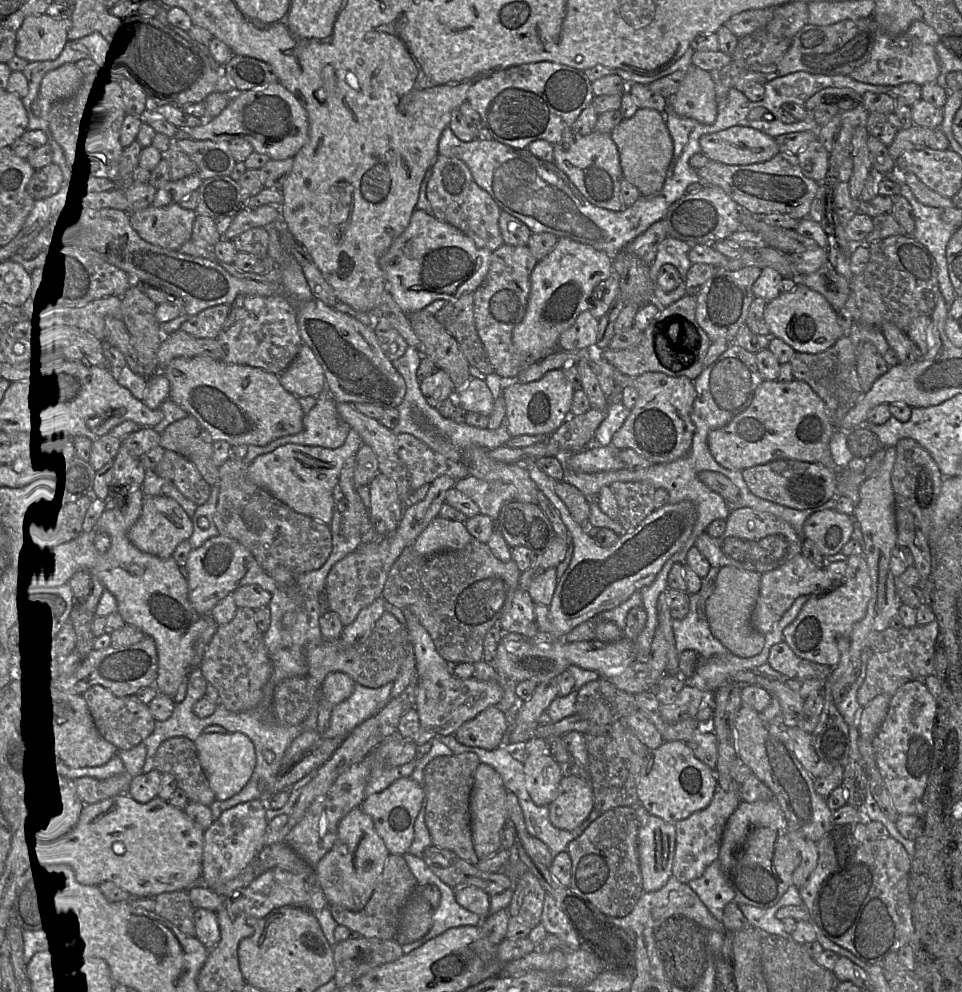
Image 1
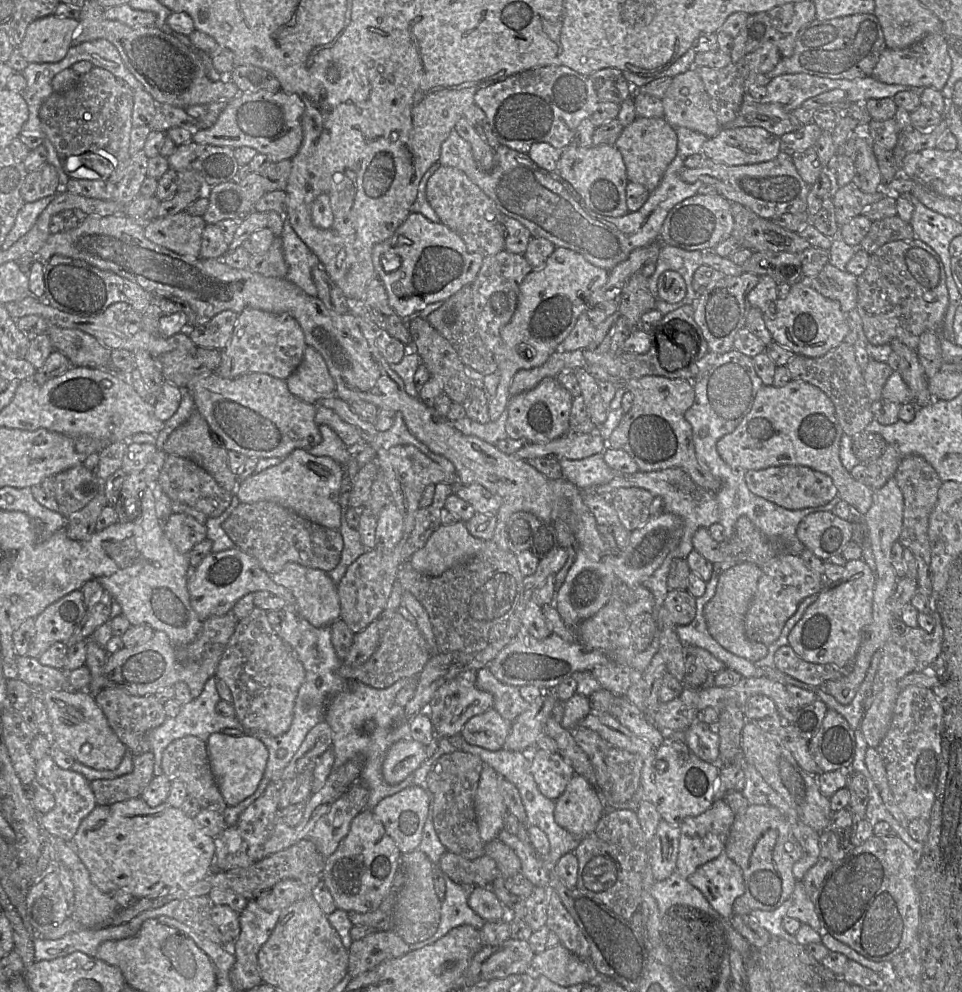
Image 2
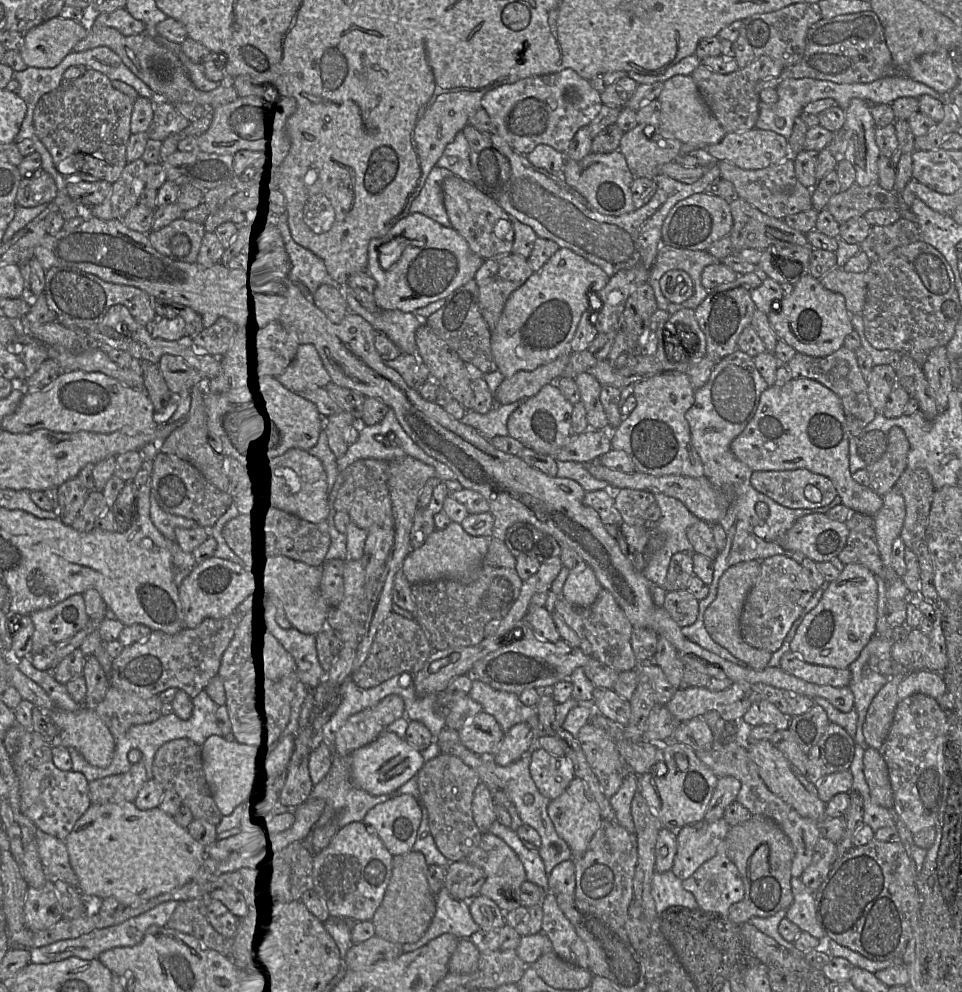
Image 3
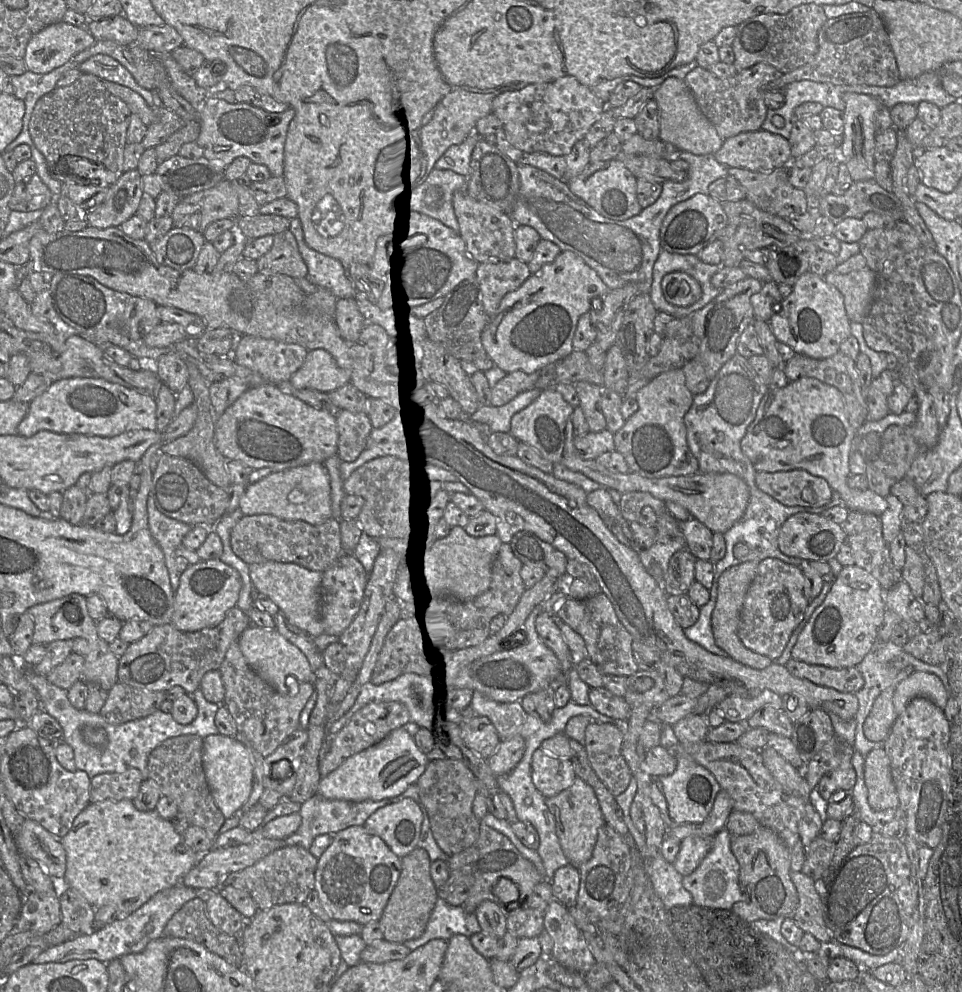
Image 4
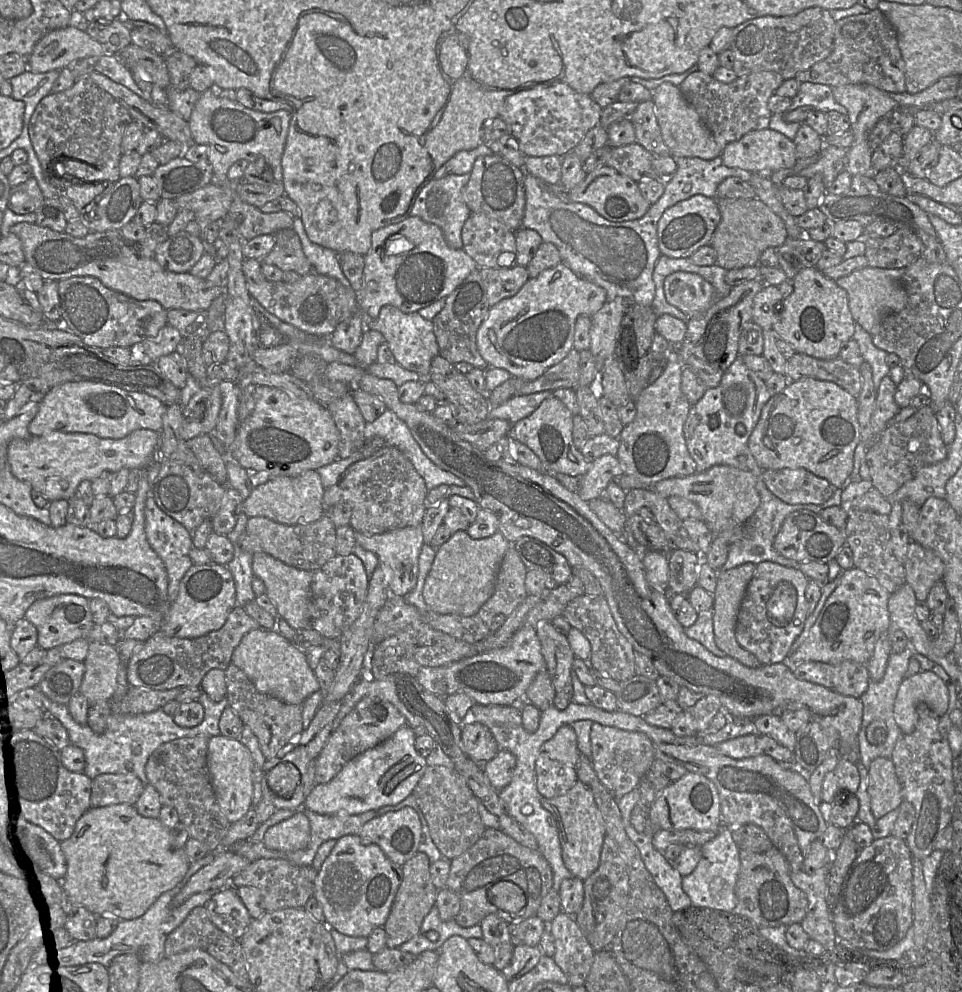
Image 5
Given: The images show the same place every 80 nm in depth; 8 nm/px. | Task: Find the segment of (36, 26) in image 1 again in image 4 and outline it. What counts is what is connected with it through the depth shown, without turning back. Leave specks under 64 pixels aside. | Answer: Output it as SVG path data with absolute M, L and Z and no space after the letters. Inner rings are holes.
M61 21L36 33L29 40L23 59L29 71L49 73L95 42L85 27Z

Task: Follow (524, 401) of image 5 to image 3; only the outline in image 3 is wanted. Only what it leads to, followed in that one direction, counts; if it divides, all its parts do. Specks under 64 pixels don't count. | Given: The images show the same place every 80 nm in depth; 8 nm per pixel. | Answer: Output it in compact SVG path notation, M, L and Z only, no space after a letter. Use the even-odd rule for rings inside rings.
M516 401L507 405L497 405L495 402L495 406L486 414L469 410L461 422L475 428L488 440L492 440L495 436L507 436L508 419L521 402Z

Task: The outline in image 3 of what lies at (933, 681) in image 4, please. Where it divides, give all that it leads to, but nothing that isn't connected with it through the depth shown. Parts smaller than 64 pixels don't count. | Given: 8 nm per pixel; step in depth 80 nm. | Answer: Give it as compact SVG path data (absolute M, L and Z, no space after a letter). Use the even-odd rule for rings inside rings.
M920 670L909 673L897 689L898 702L916 693L928 695L934 699L946 692L946 684L939 673Z

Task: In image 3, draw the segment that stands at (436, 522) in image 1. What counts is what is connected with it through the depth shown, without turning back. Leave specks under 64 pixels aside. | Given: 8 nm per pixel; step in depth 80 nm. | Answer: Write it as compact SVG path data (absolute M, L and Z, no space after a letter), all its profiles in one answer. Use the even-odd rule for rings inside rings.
M452 522L442 530L436 529L418 550L405 558L402 571L411 584L452 578L461 582L473 582L485 557L491 538L470 536L461 524Z

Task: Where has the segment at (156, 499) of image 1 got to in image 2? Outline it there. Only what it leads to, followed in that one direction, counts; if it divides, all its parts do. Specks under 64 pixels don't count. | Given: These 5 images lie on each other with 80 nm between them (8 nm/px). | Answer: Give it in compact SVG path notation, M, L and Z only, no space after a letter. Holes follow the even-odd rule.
M183 513L171 514L164 522L163 530L175 550L184 555L206 538L205 526Z

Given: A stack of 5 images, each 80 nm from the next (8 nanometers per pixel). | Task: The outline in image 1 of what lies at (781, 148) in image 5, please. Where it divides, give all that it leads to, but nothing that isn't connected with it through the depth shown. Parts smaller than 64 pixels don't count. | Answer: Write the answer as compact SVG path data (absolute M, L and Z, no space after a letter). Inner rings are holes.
M745 126L704 134L699 144L709 160L728 165L765 162L780 152L774 137Z

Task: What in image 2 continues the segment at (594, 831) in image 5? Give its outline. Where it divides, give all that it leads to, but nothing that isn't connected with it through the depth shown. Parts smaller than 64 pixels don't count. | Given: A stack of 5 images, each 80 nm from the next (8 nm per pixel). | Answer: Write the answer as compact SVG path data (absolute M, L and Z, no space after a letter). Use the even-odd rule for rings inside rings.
M572 775L553 801L555 823L576 839L586 836L605 811L601 793L583 778Z

